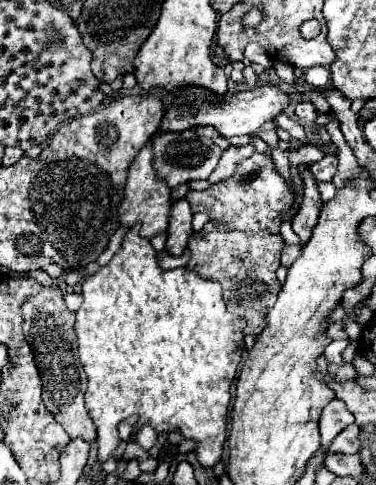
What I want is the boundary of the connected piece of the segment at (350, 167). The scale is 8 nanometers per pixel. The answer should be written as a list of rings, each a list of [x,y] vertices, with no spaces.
[[[337,119],[332,120],[326,125],[328,133],[331,135],[333,144],[336,145],[338,152],[338,169],[333,177],[332,182],[336,188],[342,188],[345,184],[345,180],[349,178],[355,178],[356,173],[360,173],[360,166],[358,169],[358,161],[353,154],[352,149],[346,142],[341,130],[340,123]]]

